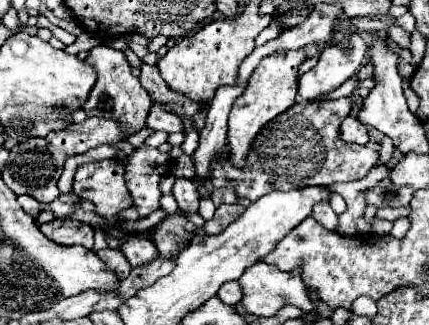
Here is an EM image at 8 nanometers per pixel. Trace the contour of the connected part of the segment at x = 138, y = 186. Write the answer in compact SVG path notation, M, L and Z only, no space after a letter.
M139 147L125 161L125 181L135 207L143 217L159 207L161 177L173 167L173 159L153 147Z

